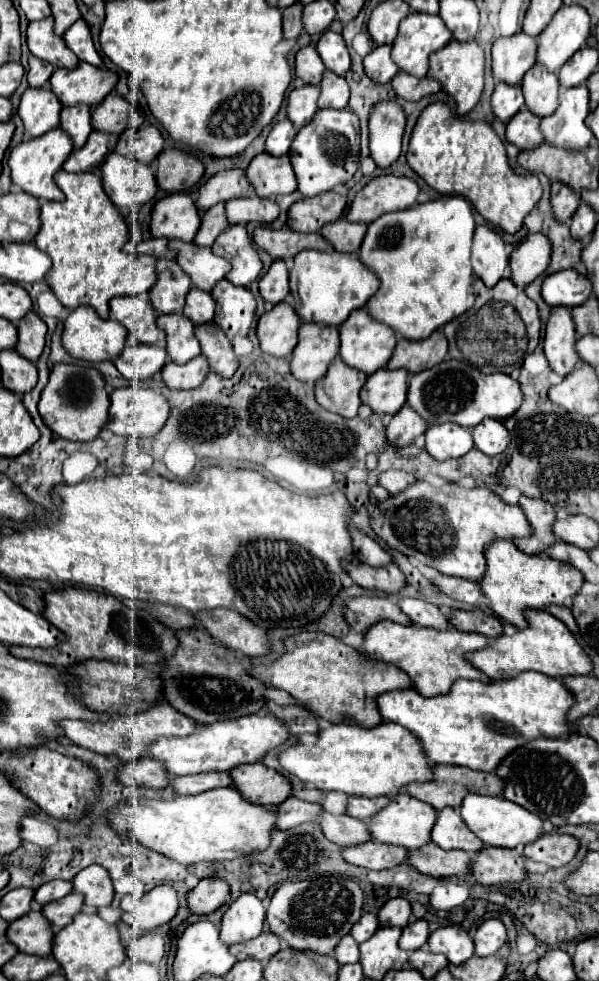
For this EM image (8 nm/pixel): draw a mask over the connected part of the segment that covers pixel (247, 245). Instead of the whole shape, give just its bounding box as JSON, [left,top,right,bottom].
[212,225,262,287]

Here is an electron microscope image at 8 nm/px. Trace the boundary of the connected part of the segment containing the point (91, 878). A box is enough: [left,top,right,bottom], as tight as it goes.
[72,865,114,909]

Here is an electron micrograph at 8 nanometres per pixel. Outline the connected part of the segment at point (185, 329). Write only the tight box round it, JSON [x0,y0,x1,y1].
[158,315,200,363]

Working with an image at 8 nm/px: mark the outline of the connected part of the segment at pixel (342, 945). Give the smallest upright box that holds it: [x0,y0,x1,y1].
[336,935,360,965]

